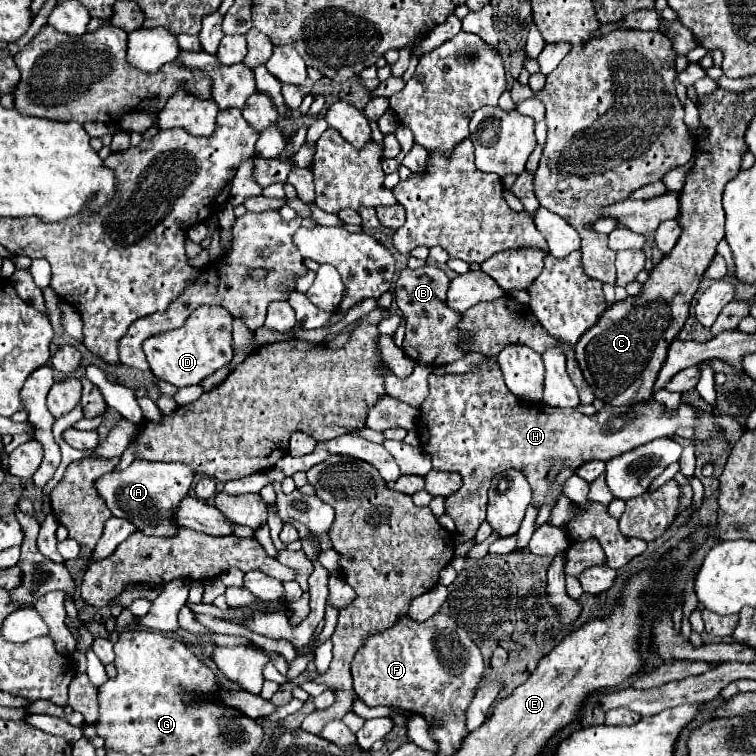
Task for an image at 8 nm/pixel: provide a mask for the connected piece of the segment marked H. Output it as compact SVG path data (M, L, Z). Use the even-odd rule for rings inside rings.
M489 355L479 365L473 365L467 373L459 373L459 375L451 373L445 377L437 377L433 373L429 375L429 397L421 405L417 433L421 439L421 449L431 455L433 469L457 471L463 477L463 487L453 497L445 499L445 513L455 521L455 533L459 535L455 543L465 543L475 537L479 525L483 523L489 483L497 473L503 473L507 469L517 469L525 473L533 489L533 505L541 509L547 503L547 491L553 487L553 481L557 479L561 469L569 467L575 471L589 461L607 463L609 459L619 457L621 453L627 453L657 437L675 435L677 427L695 427L697 421L699 421L697 409L687 403L681 403L675 415L669 415L665 407L657 401L649 401L643 407L641 405L629 405L629 407L605 405L599 413L585 415L585 413L579 413L577 409L557 409L545 403L521 401L505 387L497 357Z

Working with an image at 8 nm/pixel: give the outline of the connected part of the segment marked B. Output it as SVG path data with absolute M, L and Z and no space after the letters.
M425 265L419 269L405 267L399 273L397 287L395 287L395 301L405 319L403 351L415 363L429 363L431 367L443 367L465 355L459 347L461 337L455 329L461 315L453 313L445 305L447 287L449 287L449 277L435 265Z

